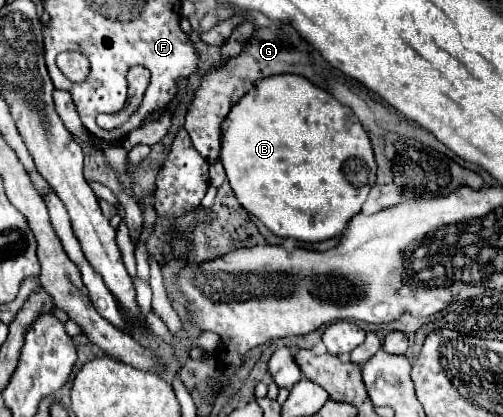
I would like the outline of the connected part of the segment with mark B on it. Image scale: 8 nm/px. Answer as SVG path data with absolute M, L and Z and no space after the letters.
M301 75L267 77L231 107L221 125L221 163L245 211L255 215L273 235L305 243L339 237L347 221L361 211L377 173L371 139L353 109Z

